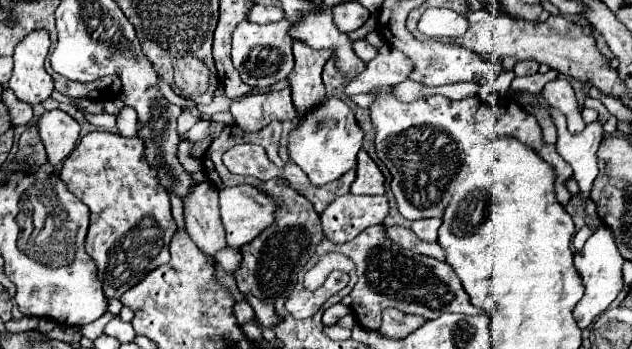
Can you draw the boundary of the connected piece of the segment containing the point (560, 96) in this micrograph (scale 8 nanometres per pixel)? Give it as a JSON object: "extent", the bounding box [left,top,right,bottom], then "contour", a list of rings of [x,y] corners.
{"extent":[541,77,585,133],"contour":[[[557,77],[557,79],[549,81],[543,87],[541,95],[547,101],[547,105],[559,109],[567,117],[567,129],[571,133],[581,133],[581,129],[585,127],[585,123],[581,119],[581,111],[579,111],[579,105],[575,101],[573,87],[571,87],[571,83],[567,79]]]}

